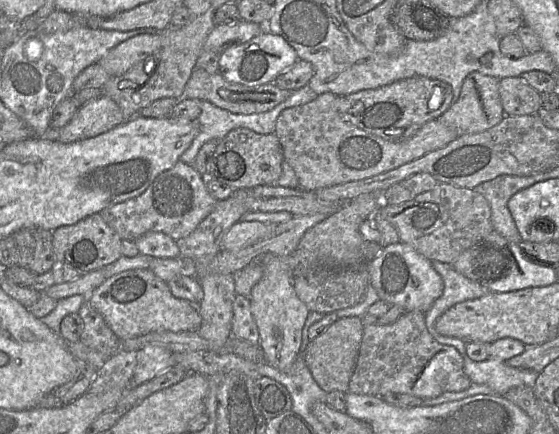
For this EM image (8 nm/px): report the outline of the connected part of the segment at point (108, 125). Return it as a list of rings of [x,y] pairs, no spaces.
[[[107,95],[80,106],[72,120],[59,128],[61,143],[73,143],[98,136],[121,125],[124,116],[117,103]]]

